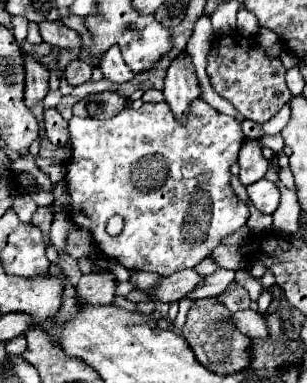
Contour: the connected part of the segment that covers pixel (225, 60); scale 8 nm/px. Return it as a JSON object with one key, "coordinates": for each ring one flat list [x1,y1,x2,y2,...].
{"coordinates":[[237,32,215,38,211,52,207,56,207,74,215,92,227,98,245,118,265,124,271,120,279,108,291,98,285,84,285,68,279,58,267,56,267,52,251,38,243,38]]}

